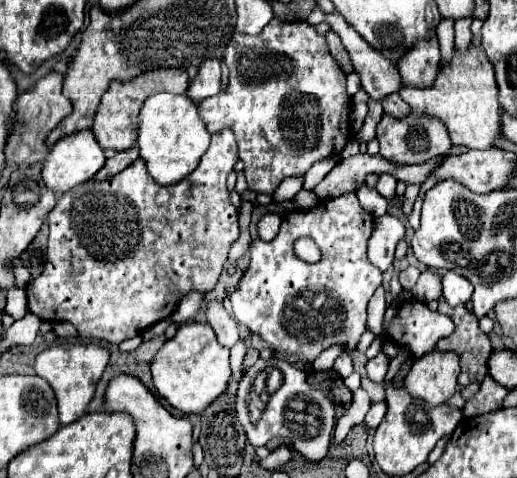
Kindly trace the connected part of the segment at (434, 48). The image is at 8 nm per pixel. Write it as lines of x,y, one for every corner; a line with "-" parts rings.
433,35
427,41
417,41
411,53
407,53
407,57
401,57
397,67
401,73
401,81
405,85
415,85
415,87
433,85
433,79
441,69
437,37

